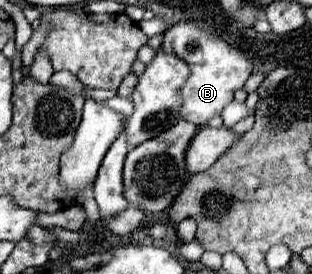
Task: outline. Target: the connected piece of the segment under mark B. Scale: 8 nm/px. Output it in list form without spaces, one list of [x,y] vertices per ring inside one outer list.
[[[180,21],[164,33],[162,51],[170,53],[188,63],[192,75],[182,87],[182,119],[198,127],[206,125],[212,117],[220,115],[222,109],[232,101],[232,93],[244,87],[246,79],[252,73],[252,61],[242,55],[238,47],[218,37],[206,27],[198,27],[194,21]]]

